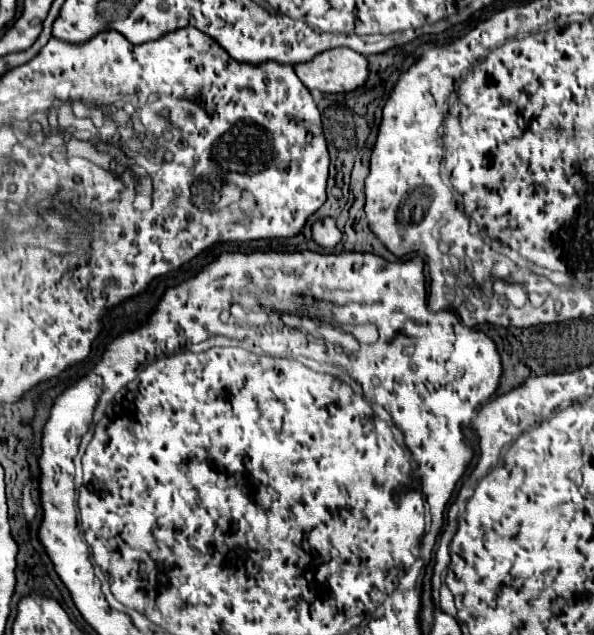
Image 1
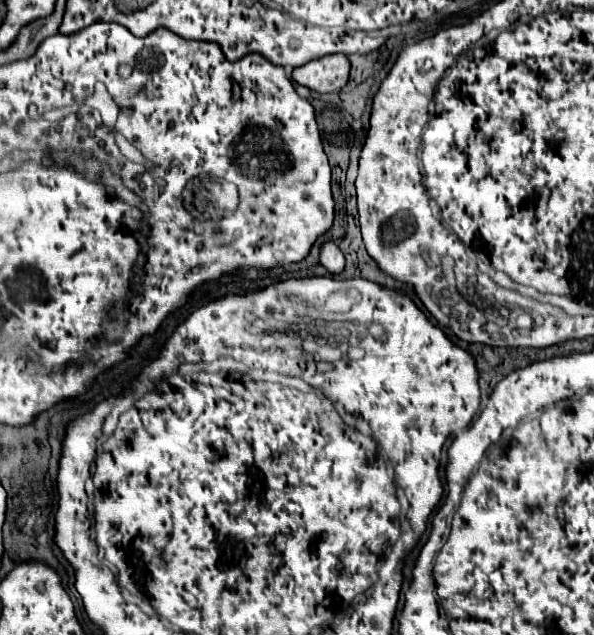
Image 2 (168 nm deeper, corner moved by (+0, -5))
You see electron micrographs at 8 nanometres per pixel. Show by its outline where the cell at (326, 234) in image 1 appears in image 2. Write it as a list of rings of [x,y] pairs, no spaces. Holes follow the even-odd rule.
[[[333,241],[323,243],[323,247],[321,247],[321,265],[333,275],[337,275],[345,269],[345,257]]]

